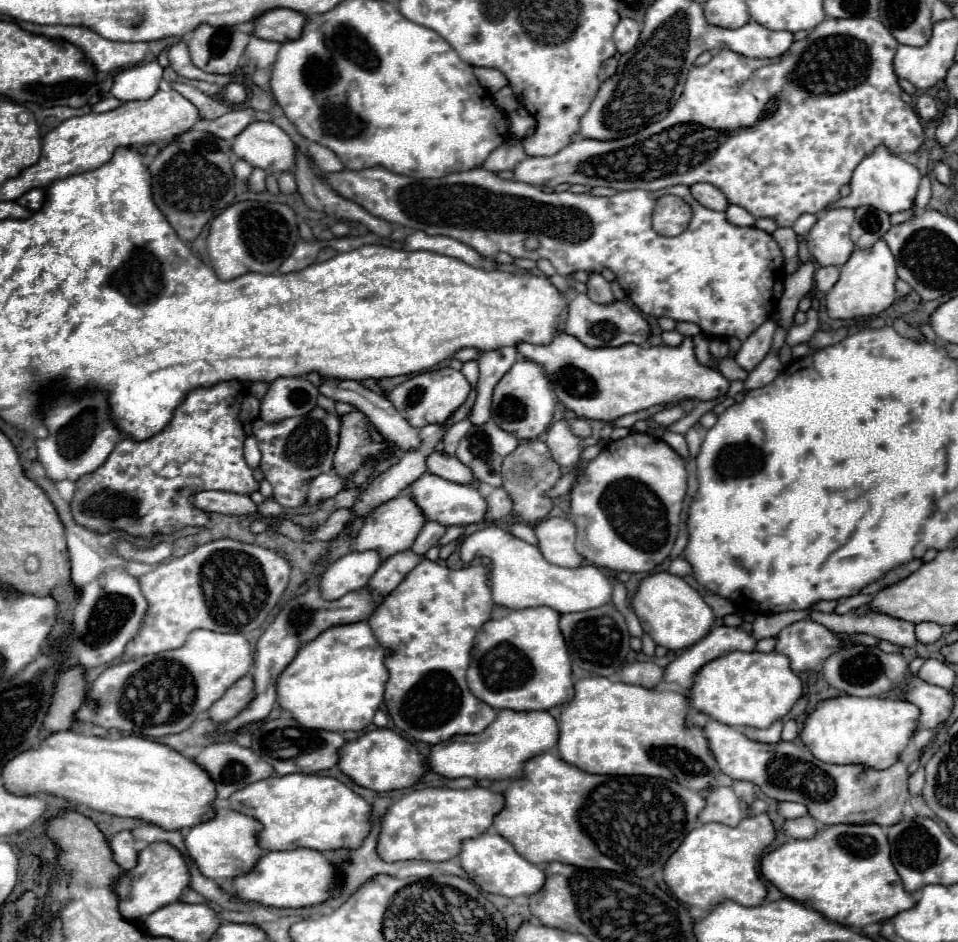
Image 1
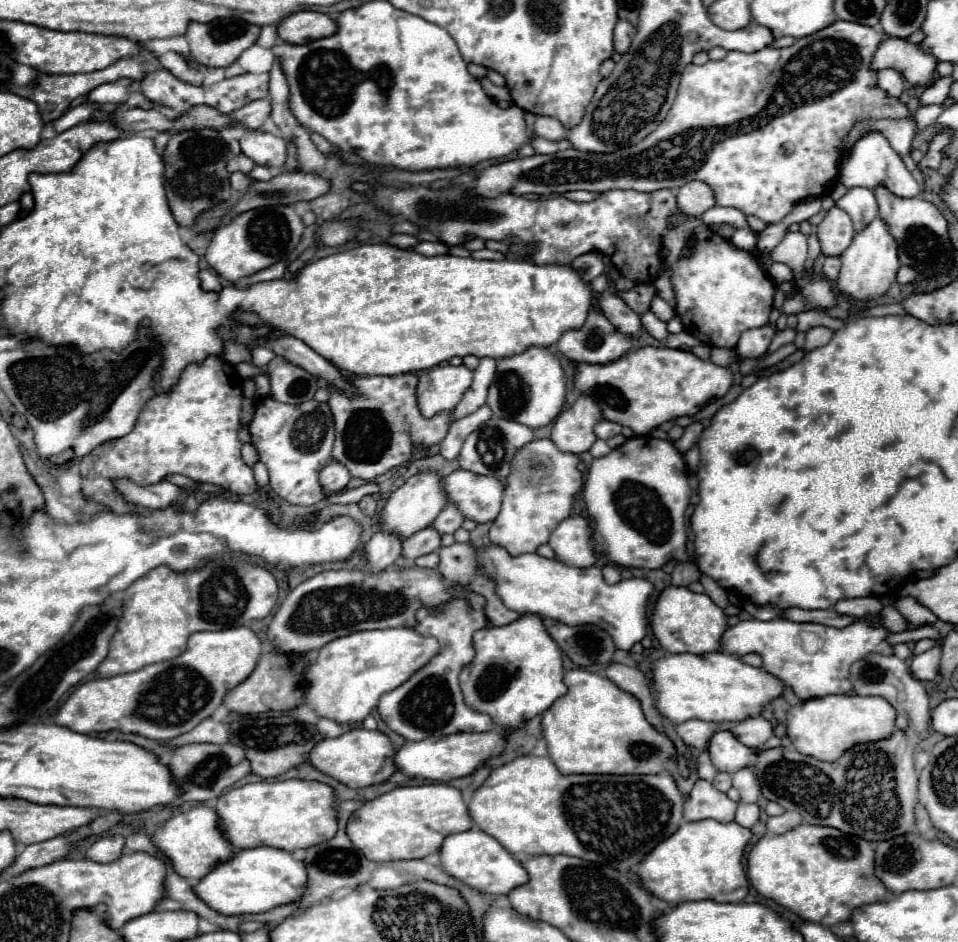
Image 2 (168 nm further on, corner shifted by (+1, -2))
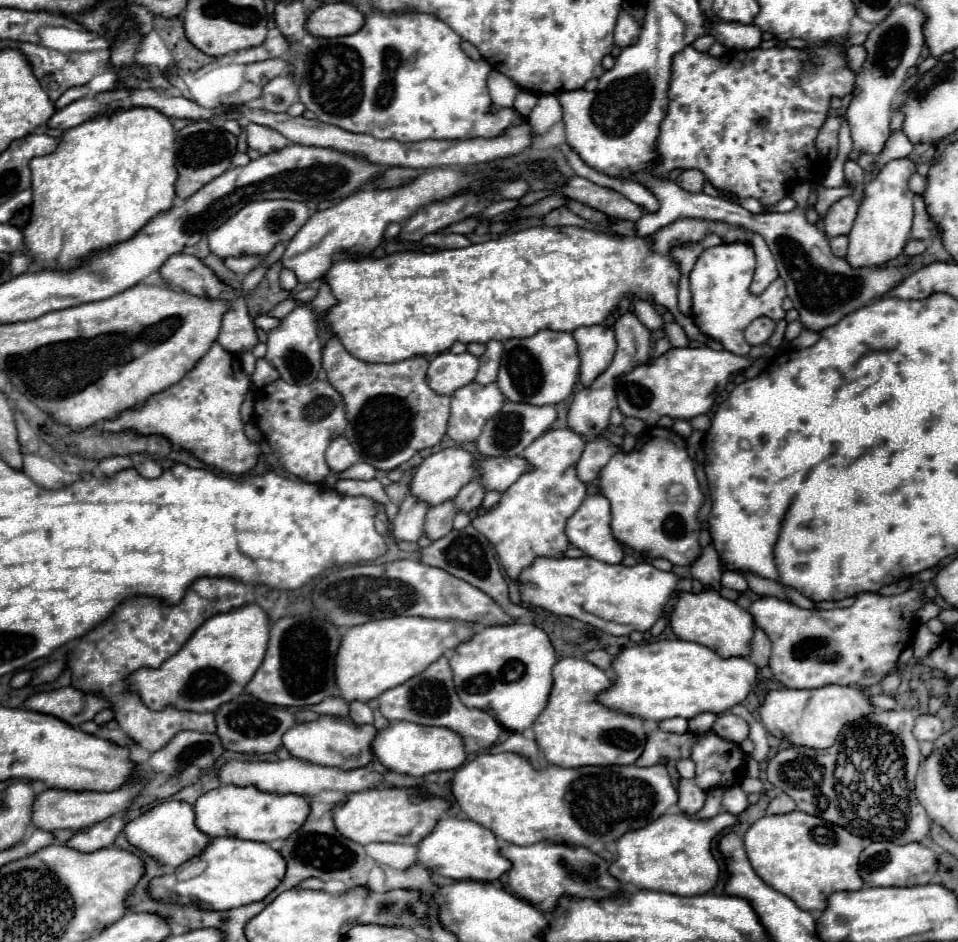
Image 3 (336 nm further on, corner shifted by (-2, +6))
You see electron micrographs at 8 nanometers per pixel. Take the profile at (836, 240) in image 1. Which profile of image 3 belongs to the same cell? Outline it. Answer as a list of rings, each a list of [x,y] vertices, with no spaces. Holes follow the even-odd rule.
[[[846,196],[830,206],[826,218],[824,218],[824,232],[828,238],[836,238],[842,234],[848,234],[852,230],[852,224],[856,220],[858,202],[854,196]]]

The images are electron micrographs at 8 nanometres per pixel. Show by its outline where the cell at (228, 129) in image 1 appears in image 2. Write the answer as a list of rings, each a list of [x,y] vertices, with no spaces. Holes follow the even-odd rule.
[[[263,98],[263,100],[249,102],[247,106],[235,110],[231,116],[235,118],[237,124],[243,124],[245,128],[257,130],[257,128],[263,128],[263,124],[269,118],[269,114],[271,114],[271,100]]]

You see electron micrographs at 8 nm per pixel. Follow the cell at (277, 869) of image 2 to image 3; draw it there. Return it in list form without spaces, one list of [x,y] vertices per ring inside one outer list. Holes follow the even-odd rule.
[[[212,838],[212,844],[208,844],[202,856],[196,856],[184,862],[172,874],[154,878],[150,882],[150,892],[154,898],[178,902],[178,904],[196,904],[204,910],[232,910],[232,908],[240,908],[240,906],[264,900],[274,888],[280,886],[280,882],[284,880],[284,872],[286,872],[286,860],[282,852],[274,850],[272,846],[264,842],[250,842],[240,838]]]

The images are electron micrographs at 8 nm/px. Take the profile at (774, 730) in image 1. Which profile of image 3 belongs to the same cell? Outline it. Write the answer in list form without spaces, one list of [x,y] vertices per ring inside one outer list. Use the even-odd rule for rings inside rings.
[[[720,714],[718,720],[716,720],[716,724],[712,726],[712,730],[714,730],[720,738],[724,738],[724,740],[734,742],[734,744],[740,744],[744,738],[748,738],[750,726],[748,726],[748,722],[746,722],[744,718],[740,718],[740,716]]]

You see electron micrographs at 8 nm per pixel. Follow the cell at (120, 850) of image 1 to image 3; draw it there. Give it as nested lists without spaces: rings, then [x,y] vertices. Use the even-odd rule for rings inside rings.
[[[110,816],[108,820],[94,824],[90,830],[76,834],[72,840],[68,840],[68,846],[76,848],[78,852],[96,852],[112,846],[122,830],[124,830],[124,820],[120,816]]]

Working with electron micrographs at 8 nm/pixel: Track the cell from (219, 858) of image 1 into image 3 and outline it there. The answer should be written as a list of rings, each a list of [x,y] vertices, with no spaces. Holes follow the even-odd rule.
[[[168,800],[168,802],[154,806],[146,814],[142,814],[140,818],[128,822],[124,828],[124,834],[130,844],[134,844],[142,852],[146,852],[154,860],[158,860],[162,866],[178,868],[180,864],[188,862],[190,858],[200,856],[212,840],[208,834],[198,830],[194,820],[196,820],[196,814],[194,814],[192,804],[180,802],[180,800]]]

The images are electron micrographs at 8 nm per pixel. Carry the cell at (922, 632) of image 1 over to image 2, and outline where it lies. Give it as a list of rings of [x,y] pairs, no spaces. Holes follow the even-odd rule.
[[[905,596],[905,598],[901,598],[901,600],[897,600],[897,602],[893,602],[895,606],[897,606],[897,610],[903,614],[903,618],[909,622],[909,624],[913,624],[913,626],[923,626],[923,624],[933,624],[935,620],[937,620],[937,616],[929,610],[929,608],[925,608],[923,604],[919,604],[915,598],[911,598],[911,596]]]

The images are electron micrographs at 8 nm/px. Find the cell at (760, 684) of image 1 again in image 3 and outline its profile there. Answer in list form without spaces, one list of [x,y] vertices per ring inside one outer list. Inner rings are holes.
[[[678,638],[628,646],[616,656],[612,670],[616,680],[610,690],[598,696],[598,702],[654,722],[674,716],[688,720],[700,712],[720,714],[744,702],[756,688],[756,666],[750,660],[742,656],[720,658],[702,644]]]

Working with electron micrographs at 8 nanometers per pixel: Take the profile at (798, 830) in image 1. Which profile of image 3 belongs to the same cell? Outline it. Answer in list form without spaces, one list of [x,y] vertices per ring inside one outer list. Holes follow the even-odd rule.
[[[778,794],[778,796],[768,804],[766,814],[768,814],[768,816],[782,816],[782,814],[788,814],[788,812],[792,812],[792,810],[796,810],[794,800],[792,800],[790,796]]]

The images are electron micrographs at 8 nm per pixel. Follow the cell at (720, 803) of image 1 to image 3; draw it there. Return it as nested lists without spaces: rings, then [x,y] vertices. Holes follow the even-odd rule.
[[[680,780],[680,786],[678,786],[678,794],[680,794],[680,804],[678,804],[678,810],[688,814],[688,816],[696,816],[704,802],[706,802],[706,790],[702,790],[696,780]]]

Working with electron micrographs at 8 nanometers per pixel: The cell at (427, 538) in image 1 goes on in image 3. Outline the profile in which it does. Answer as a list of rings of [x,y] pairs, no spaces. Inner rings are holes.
[[[472,480],[458,492],[458,496],[454,498],[454,506],[458,512],[472,512],[480,508],[482,498],[484,498],[484,488],[480,488],[478,480]]]

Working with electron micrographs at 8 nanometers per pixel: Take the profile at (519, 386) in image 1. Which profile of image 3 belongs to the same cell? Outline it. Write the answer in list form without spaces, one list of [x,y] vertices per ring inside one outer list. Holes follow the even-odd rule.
[[[540,330],[530,338],[506,340],[504,356],[498,372],[498,388],[510,402],[524,402],[532,406],[560,404],[570,396],[578,380],[578,350],[572,334]]]

